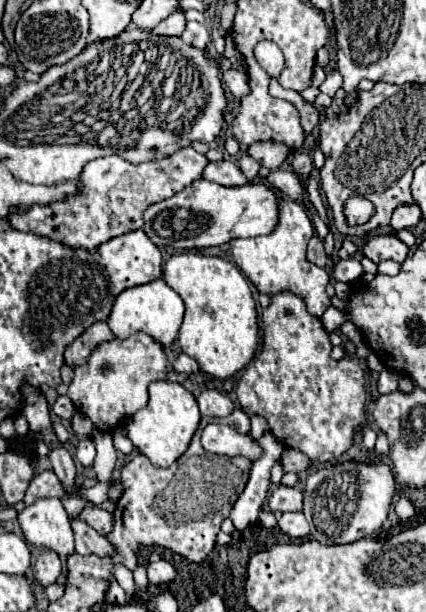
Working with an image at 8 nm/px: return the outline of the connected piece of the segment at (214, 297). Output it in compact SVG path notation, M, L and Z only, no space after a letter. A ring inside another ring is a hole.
M199 252L173 254L165 262L163 280L183 298L185 318L179 330L181 350L195 358L203 372L215 378L229 378L245 368L255 356L259 342L257 308L247 278L233 262Z

